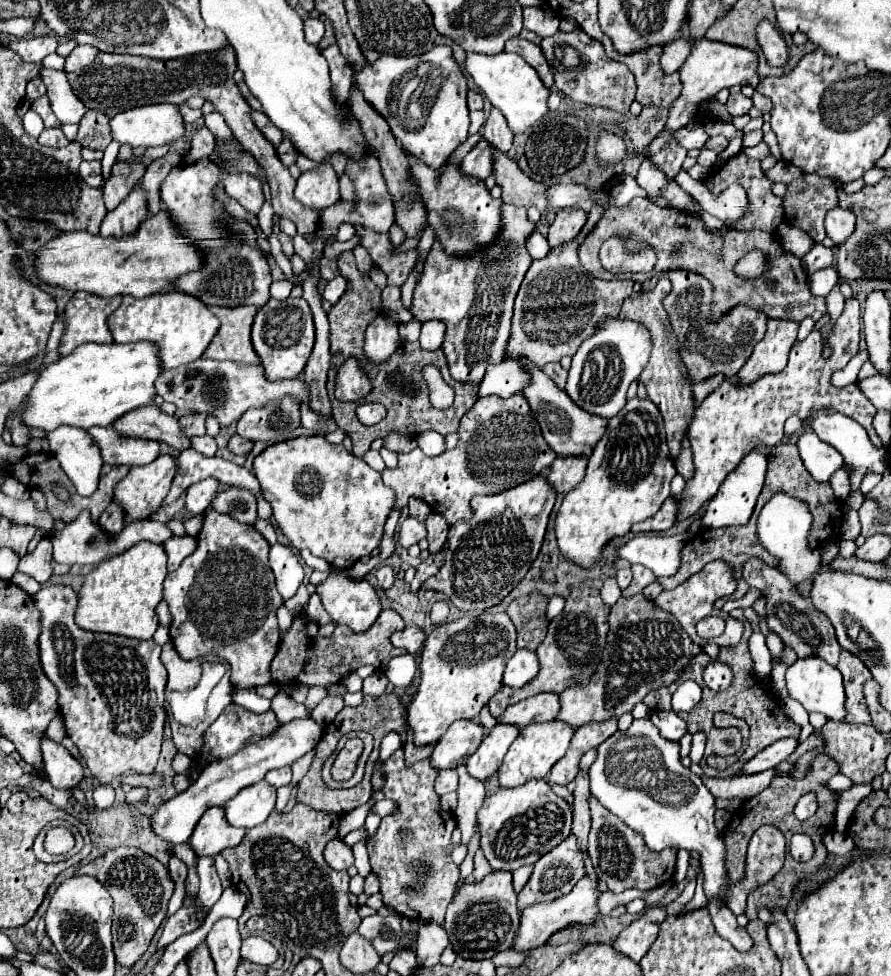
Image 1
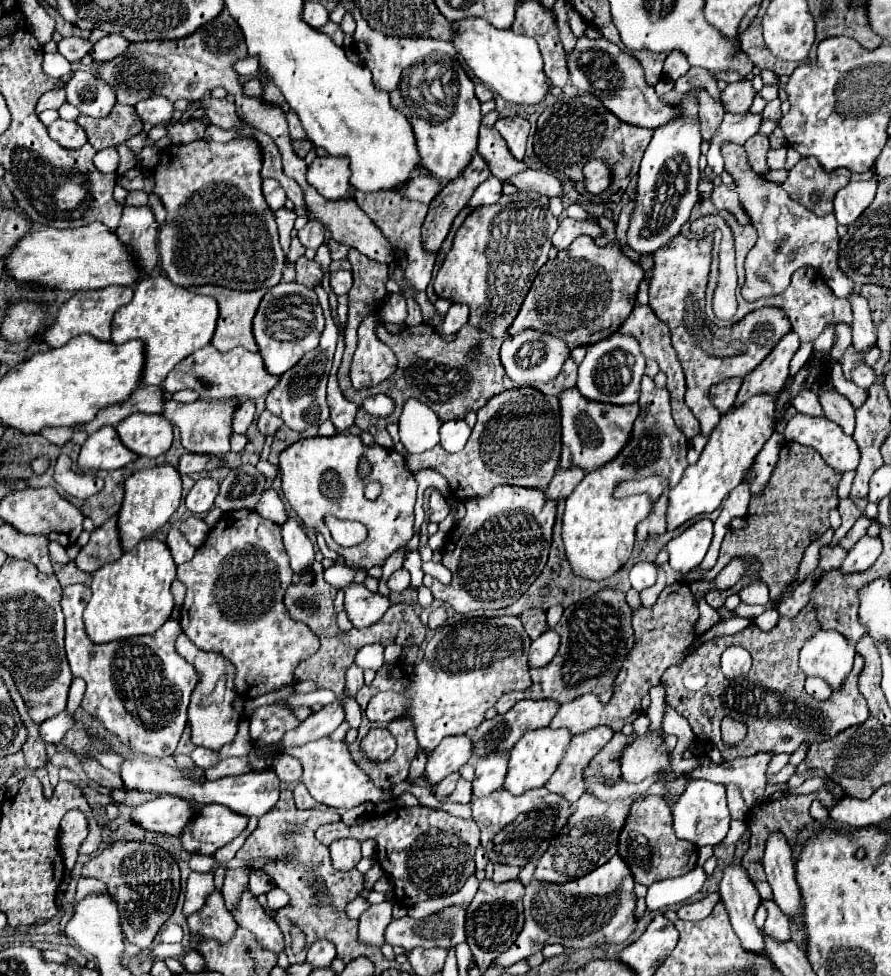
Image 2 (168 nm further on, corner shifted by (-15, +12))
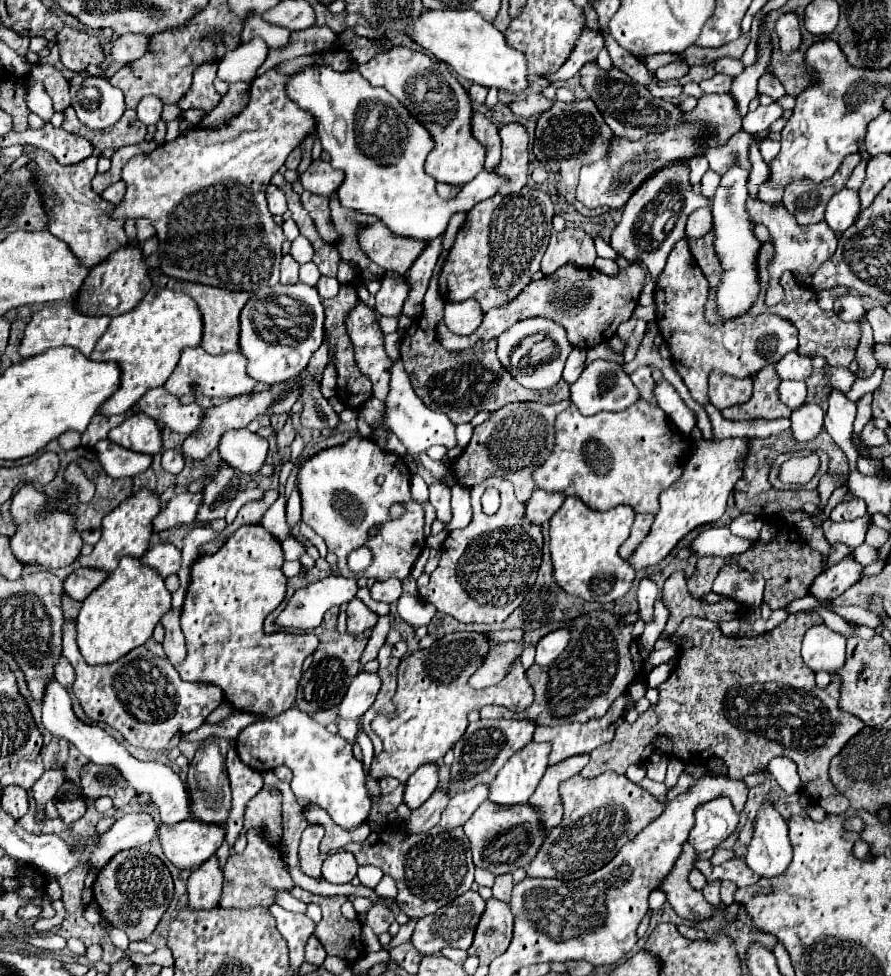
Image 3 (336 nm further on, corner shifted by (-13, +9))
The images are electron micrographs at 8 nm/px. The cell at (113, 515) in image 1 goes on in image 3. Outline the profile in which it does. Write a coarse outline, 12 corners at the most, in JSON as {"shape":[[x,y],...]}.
{"shape":[[91,568],[73,570],[65,580],[71,600],[85,600],[107,572]]}

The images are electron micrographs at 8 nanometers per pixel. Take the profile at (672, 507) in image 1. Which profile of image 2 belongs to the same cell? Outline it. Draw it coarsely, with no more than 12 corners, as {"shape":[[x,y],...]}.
{"shape":[[667,493],[637,525],[637,541],[667,531]]}

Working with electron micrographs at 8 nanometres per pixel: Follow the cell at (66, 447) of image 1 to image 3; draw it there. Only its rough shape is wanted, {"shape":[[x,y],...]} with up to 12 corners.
{"shape":[[109,440],[95,452],[113,478],[137,476],[153,456],[121,448]]}

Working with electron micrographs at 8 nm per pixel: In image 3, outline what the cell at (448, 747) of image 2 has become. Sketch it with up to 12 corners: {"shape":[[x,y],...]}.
{"shape":[[437,766],[417,768],[403,800],[417,810],[437,788]]}

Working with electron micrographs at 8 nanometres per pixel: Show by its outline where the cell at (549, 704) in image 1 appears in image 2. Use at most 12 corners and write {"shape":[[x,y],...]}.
{"shape":[[521,699],[469,733],[473,753],[509,751],[547,727],[559,703]]}

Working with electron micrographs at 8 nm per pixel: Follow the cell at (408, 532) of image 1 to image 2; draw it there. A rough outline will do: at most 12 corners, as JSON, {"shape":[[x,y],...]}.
{"shape":[[441,493],[429,499],[429,521],[441,523],[449,515],[449,505]]}

